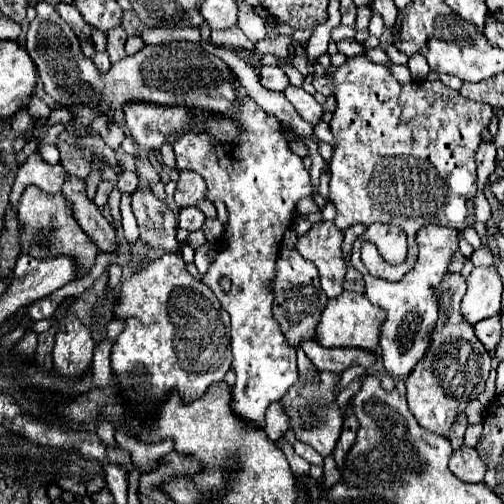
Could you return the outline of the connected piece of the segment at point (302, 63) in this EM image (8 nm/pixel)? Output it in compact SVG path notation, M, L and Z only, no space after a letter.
M296 45L297 48L294 52L294 56L292 58L292 65L296 67L302 75L307 76L308 74L308 69L307 69L307 57L306 57L306 52L300 45Z

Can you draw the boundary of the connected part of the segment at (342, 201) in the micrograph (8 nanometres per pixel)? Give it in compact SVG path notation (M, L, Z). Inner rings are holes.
M350 57L346 59L346 63L342 67L332 67L332 71L326 73L326 77L332 81L334 87L334 97L336 97L336 111L334 117L330 121L330 131L334 135L334 157L330 161L330 201L336 207L336 227L340 227L342 231L346 231L350 225L354 223L376 223L380 221L380 217L398 217L398 225L402 229L410 227L410 235L414 235L420 227L426 227L428 223L438 223L438 225L446 225L452 229L462 231L464 227L472 225L472 197L476 193L476 163L474 163L474 155L476 155L476 147L480 147L482 143L482 131L484 127L488 129L494 109L488 107L488 103L476 103L472 99L464 99L458 91L446 87L440 81L410 81L410 83L400 83L392 77L392 73L384 67L384 65L376 65L372 61L368 61L366 57Z

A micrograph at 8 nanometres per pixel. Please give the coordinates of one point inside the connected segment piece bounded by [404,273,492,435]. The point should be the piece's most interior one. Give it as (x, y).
(440, 387)

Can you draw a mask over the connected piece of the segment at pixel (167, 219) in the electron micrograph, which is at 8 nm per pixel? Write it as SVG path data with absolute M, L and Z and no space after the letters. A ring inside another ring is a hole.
M138 187L132 193L132 213L140 227L140 241L152 249L164 249L166 253L180 253L182 245L176 239L178 223L176 211L172 211L150 187Z

